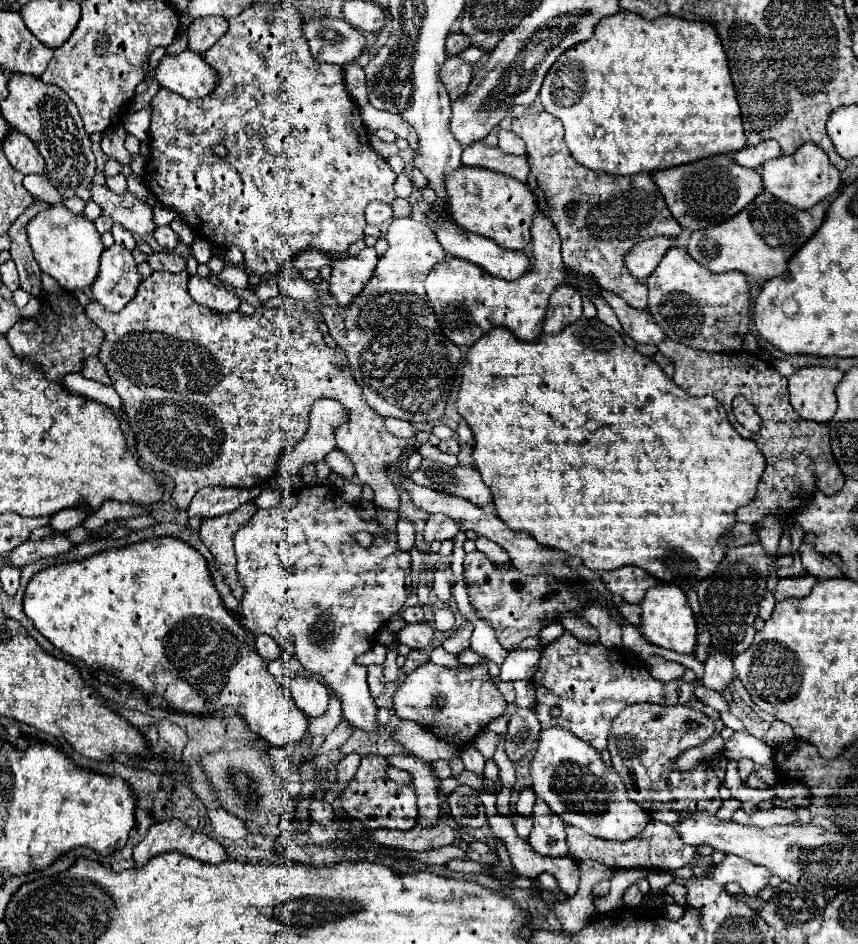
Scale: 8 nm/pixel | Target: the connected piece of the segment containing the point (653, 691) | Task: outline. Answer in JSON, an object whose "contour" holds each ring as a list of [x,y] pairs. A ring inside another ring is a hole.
{"contour":[[[563,634],[559,640],[553,644],[545,646],[541,650],[541,660],[539,668],[533,676],[533,688],[535,688],[535,712],[537,720],[541,722],[541,728],[567,728],[587,744],[591,744],[599,754],[607,750],[609,742],[609,732],[611,732],[611,722],[613,718],[629,704],[639,704],[639,702],[655,702],[655,704],[689,704],[693,708],[699,708],[701,712],[707,712],[711,718],[715,718],[715,736],[709,744],[703,744],[699,748],[689,748],[683,754],[679,754],[671,766],[675,770],[687,772],[697,768],[703,762],[711,762],[715,754],[723,750],[725,740],[721,738],[723,730],[723,720],[719,718],[719,712],[713,710],[711,706],[703,704],[701,700],[695,698],[695,688],[699,680],[695,682],[685,682],[677,678],[675,682],[669,684],[659,684],[647,670],[647,666],[629,650],[617,650],[617,648],[605,648],[603,644],[595,642],[579,642],[571,634]],[[559,706],[561,714],[557,718],[551,716],[551,708]]]}

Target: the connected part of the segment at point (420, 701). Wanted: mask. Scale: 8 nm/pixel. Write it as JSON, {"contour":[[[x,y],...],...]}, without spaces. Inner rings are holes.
{"contour":[[[425,662],[403,680],[399,690],[395,692],[393,708],[399,718],[413,720],[431,730],[435,736],[453,742],[457,746],[465,746],[493,718],[503,714],[507,702],[501,696],[501,692],[491,684],[491,676],[485,664],[463,666],[453,670],[437,666],[433,662]]]}

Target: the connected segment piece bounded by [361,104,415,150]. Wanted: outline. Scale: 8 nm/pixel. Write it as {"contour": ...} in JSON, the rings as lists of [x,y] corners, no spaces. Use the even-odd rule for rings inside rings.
{"contour":[[[365,104],[361,108],[361,116],[363,116],[363,122],[370,133],[379,128],[387,128],[387,130],[395,132],[397,136],[405,138],[409,142],[409,146],[415,150],[415,130],[405,120],[401,120],[401,116],[395,116],[385,110],[377,110],[371,104]]]}

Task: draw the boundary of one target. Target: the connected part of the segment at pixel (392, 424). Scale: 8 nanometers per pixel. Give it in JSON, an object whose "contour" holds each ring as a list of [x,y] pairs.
{"contour":[[[383,418],[383,424],[385,424],[385,430],[397,438],[409,438],[415,432],[411,422],[405,422],[399,418]]]}

